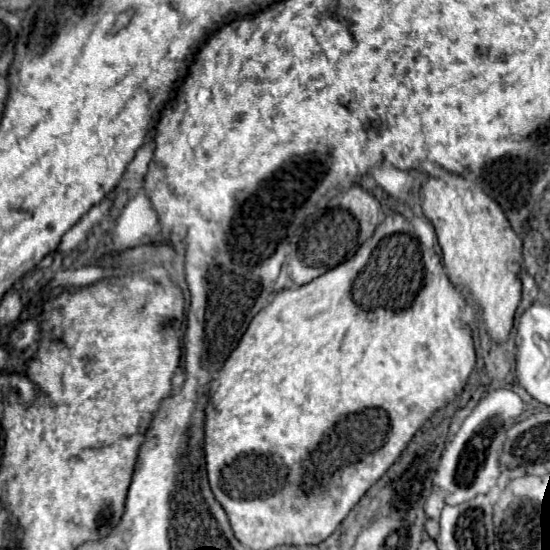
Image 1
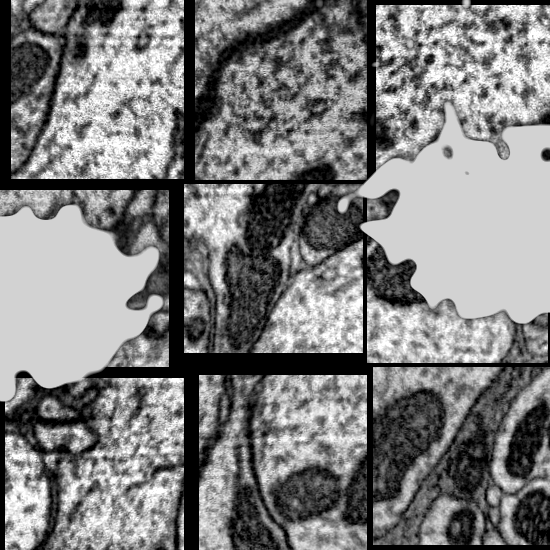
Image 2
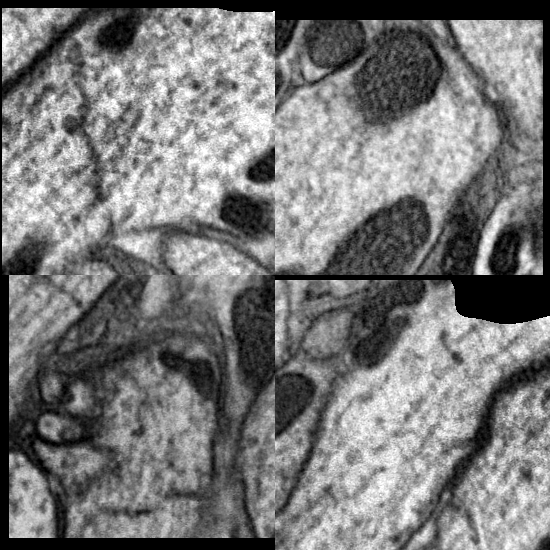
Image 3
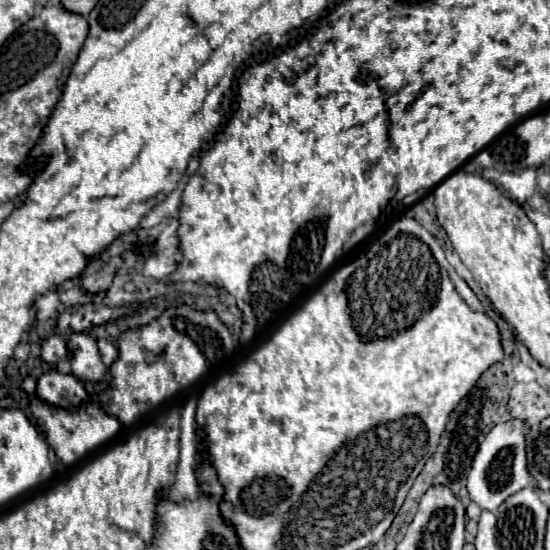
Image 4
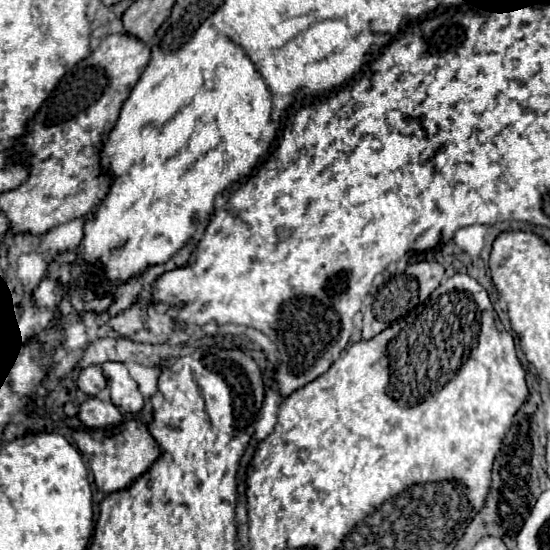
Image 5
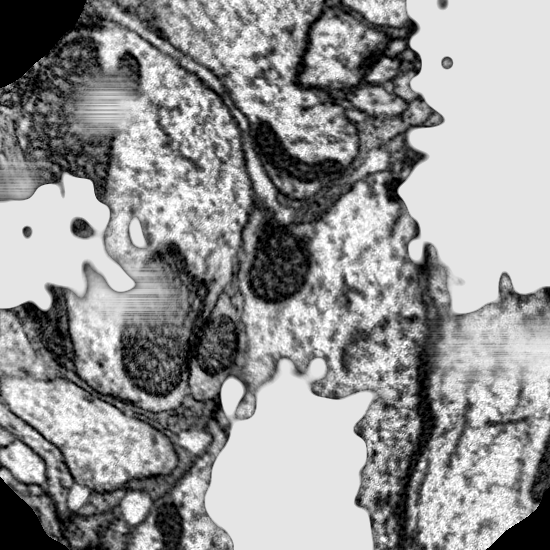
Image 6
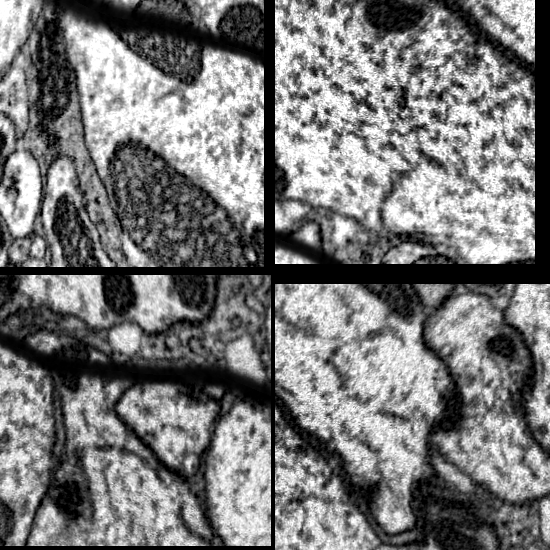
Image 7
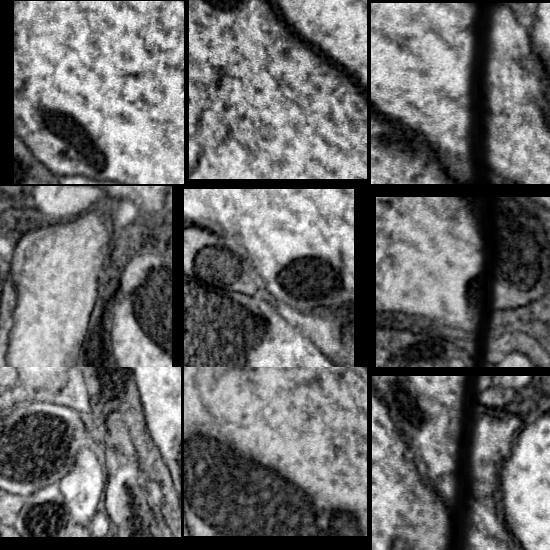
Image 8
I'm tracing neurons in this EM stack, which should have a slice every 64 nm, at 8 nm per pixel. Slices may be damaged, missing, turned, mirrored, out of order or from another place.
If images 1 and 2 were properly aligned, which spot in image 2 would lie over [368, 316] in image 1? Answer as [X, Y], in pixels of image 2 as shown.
[397, 300]

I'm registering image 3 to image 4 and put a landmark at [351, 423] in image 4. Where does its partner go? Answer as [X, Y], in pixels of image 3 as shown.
[351, 217]

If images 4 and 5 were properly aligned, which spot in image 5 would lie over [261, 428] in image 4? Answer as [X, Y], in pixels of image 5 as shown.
[308, 495]

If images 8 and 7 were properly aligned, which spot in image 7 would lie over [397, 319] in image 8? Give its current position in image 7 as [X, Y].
[45, 318]

